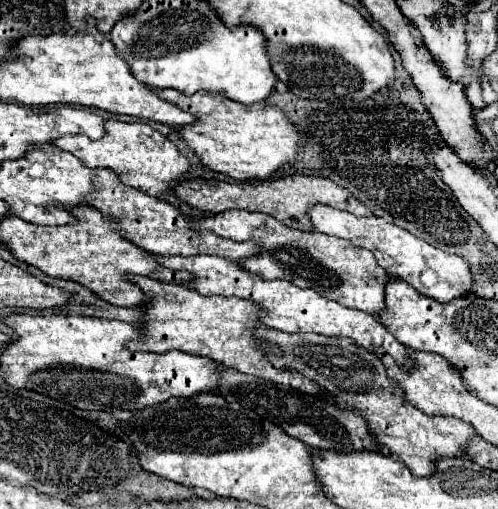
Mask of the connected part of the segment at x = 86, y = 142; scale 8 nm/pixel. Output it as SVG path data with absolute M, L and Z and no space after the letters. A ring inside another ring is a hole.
M107 121L105 129L105 137L97 141L85 135L67 135L55 141L55 145L79 157L87 167L107 167L115 171L127 185L143 189L151 197L161 197L173 183L181 181L191 167L191 163L177 149L177 145L173 145L167 137L163 137L157 129L149 127L147 123Z

